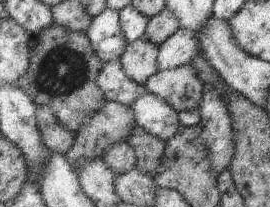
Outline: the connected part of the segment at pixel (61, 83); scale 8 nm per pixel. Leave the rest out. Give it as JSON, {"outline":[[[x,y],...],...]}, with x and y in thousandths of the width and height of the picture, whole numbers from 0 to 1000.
{"outline":[[[196,116],[181,140],[111,169],[107,333],[59,391],[137,512],[178,517],[196,556],[267,638],[293,643],[315,580],[367,546],[393,473],[359,411],[385,300],[359,275],[319,159],[256,159]]]}

